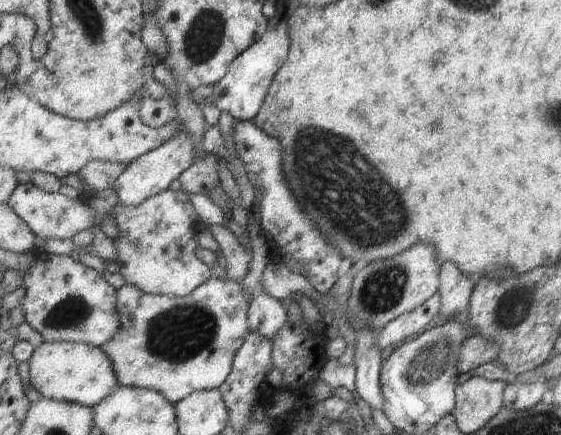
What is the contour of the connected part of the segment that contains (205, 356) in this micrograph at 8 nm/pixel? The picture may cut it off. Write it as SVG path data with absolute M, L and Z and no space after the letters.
M212 277L185 297L146 293L137 286L125 284L118 289L118 310L123 330L100 348L113 360L121 385L161 392L171 403L177 404L191 394L220 389L227 382L234 369L235 356L251 332L249 313L252 295L244 294L243 282L227 278Z

